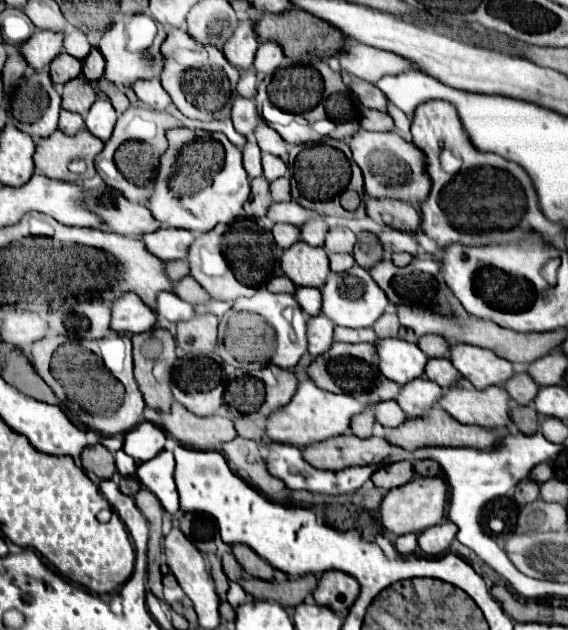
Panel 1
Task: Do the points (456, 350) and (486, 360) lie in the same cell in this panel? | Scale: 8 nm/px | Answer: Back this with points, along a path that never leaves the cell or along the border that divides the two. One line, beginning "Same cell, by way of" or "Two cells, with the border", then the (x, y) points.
Same cell, by way of (470, 362)

